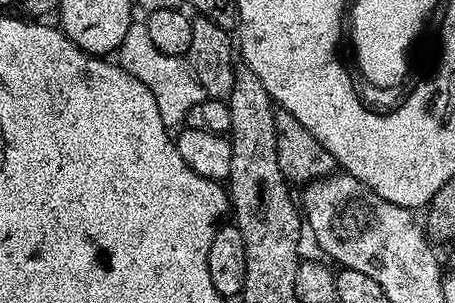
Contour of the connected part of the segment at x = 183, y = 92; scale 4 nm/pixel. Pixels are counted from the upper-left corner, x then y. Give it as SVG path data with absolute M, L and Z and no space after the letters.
M133 20L130 28L126 28L126 36L122 36L118 51L118 64L127 74L146 84L150 96L154 96L154 104L158 104L158 116L162 116L164 125L169 128L183 127L187 123L190 108L204 102L204 89L202 84L198 84L187 57L166 56L166 52L158 52L143 20Z

